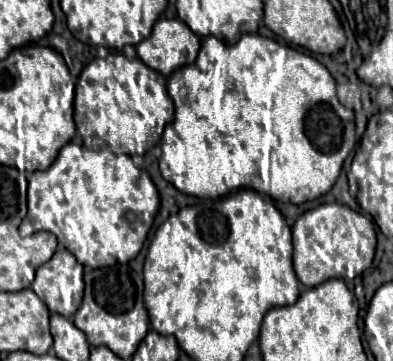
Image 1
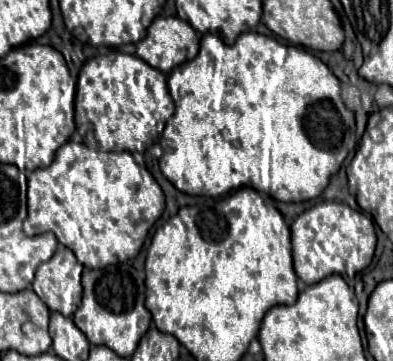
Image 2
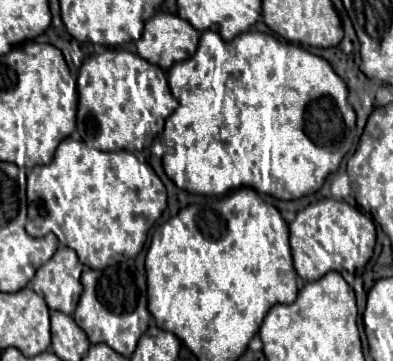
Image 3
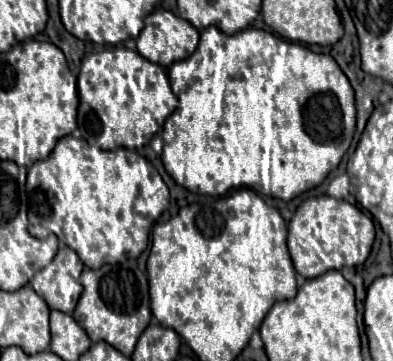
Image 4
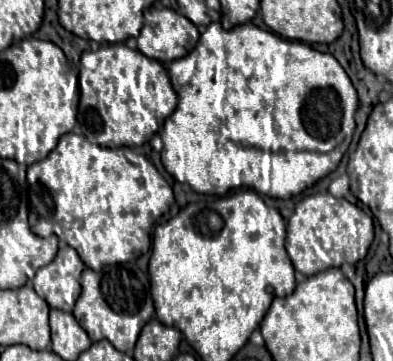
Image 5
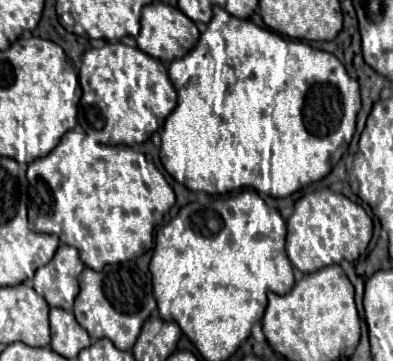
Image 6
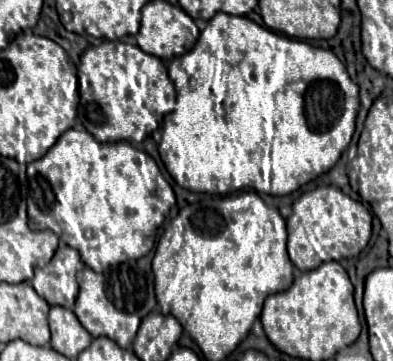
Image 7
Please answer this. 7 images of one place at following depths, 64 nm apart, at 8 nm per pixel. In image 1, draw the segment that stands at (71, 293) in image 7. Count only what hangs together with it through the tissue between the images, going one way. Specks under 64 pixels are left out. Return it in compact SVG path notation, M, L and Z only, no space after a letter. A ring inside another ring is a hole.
M60 246L56 254L36 270L31 289L50 308L50 312L70 318L82 302L82 264Z

